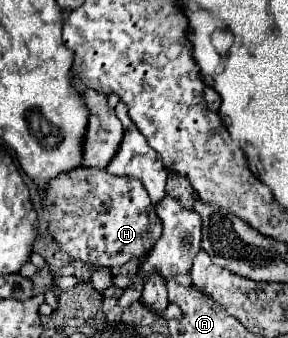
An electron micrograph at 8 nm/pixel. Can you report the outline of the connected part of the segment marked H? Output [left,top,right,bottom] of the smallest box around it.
[45,167,161,267]

